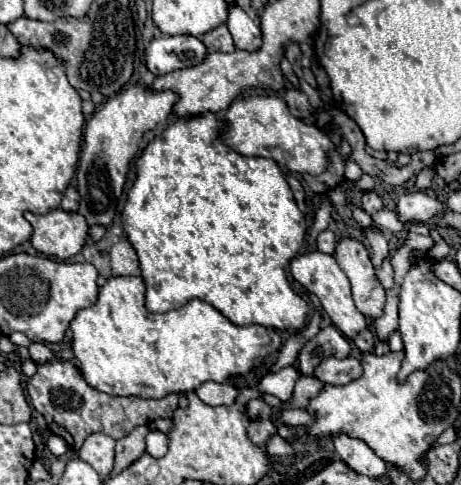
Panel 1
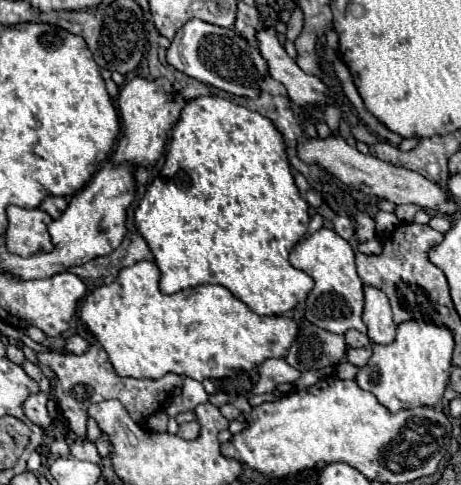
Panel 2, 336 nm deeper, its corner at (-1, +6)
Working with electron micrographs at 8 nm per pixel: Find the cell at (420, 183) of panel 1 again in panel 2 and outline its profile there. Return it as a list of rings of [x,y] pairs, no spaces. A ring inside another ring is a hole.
[[[402,204],[396,208],[396,216],[400,222],[412,222],[414,220],[414,214],[418,212],[420,208],[414,206],[414,204]]]

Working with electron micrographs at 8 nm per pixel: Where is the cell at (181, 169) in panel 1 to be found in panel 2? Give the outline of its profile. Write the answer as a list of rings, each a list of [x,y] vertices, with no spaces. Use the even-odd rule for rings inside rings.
[[[198,96],[198,98],[190,100],[190,102],[186,102],[186,106],[182,108],[180,118],[178,118],[178,122],[176,122],[176,126],[172,130],[170,146],[166,150],[164,168],[162,168],[160,176],[148,186],[142,202],[136,208],[134,220],[136,220],[138,232],[148,242],[148,246],[150,246],[154,258],[156,258],[156,264],[158,264],[158,268],[162,272],[160,290],[164,294],[176,294],[176,292],[180,292],[184,288],[192,288],[192,286],[200,286],[200,284],[220,284],[220,286],[226,286],[236,298],[246,302],[256,314],[260,314],[260,316],[276,316],[276,314],[292,310],[298,302],[306,300],[308,292],[314,288],[314,280],[308,278],[306,272],[294,268],[288,262],[288,254],[290,254],[292,246],[306,234],[310,218],[308,218],[308,204],[300,196],[300,192],[298,192],[298,188],[294,184],[292,172],[290,172],[284,138],[276,130],[276,126],[272,124],[272,120],[268,120],[266,116],[262,116],[262,114],[258,114],[254,110],[238,106],[238,104],[234,104],[234,102],[226,100],[226,98],[220,98],[220,96]]]

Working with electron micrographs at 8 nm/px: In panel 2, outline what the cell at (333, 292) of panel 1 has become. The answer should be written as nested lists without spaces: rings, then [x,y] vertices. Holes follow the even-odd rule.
[[[320,228],[314,234],[300,240],[290,250],[290,264],[294,268],[304,270],[316,284],[312,292],[308,294],[304,316],[314,326],[320,326],[328,332],[344,336],[346,330],[356,328],[360,332],[366,332],[366,324],[362,322],[362,310],[364,310],[364,284],[356,274],[354,264],[354,250],[352,246],[338,236],[330,228]]]

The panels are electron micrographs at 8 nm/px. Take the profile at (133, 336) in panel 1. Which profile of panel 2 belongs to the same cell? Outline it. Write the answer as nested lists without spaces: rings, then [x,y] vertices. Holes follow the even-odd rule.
[[[142,260],[134,266],[122,268],[112,284],[100,286],[88,294],[80,308],[82,322],[104,346],[116,374],[120,376],[162,378],[164,374],[174,372],[178,376],[190,376],[198,382],[206,378],[226,378],[236,370],[252,370],[266,358],[284,358],[298,336],[298,324],[292,318],[258,316],[224,286],[202,284],[168,296],[160,292],[158,282],[160,270],[156,262]]]

